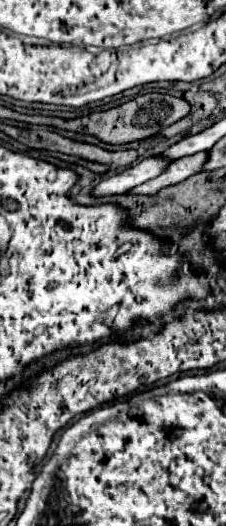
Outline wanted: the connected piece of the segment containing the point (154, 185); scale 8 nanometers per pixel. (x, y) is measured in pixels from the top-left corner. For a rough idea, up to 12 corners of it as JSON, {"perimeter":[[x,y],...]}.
{"perimeter":[[209,151],[181,157],[131,193],[153,195],[199,173]]}

